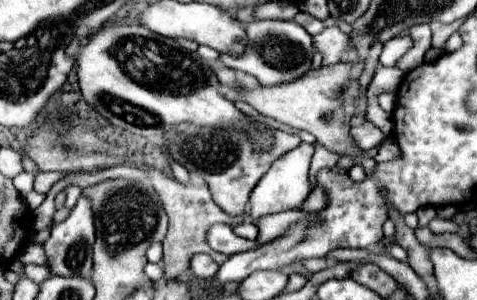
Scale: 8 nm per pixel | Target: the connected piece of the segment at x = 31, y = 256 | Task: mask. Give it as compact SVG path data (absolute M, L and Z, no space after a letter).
M26 246L24 252L20 254L20 260L24 264L46 264L46 256L42 248L36 248L36 246Z

